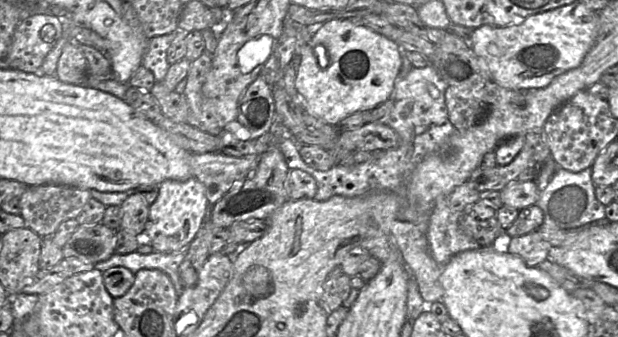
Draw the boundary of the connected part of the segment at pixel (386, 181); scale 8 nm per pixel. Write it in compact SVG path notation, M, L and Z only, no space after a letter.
M433 66L424 68L412 68L404 78L399 78L395 82L394 91L390 99L394 101L394 107L385 125L394 129L400 136L398 146L390 149L381 149L370 152L370 158L363 163L355 163L349 166L334 165L327 171L320 171L306 164L299 154L298 148L292 140L283 136L278 136L268 132L258 138L265 141L268 146L276 145L283 153L289 169L300 169L312 175L317 182L317 192L314 199L325 201L334 195L340 195L348 198L372 193L375 191L390 191L400 186L410 176L415 167L432 152L437 152L441 144L449 138L456 130L448 118L447 107L445 103L445 91L448 85L437 74Z

